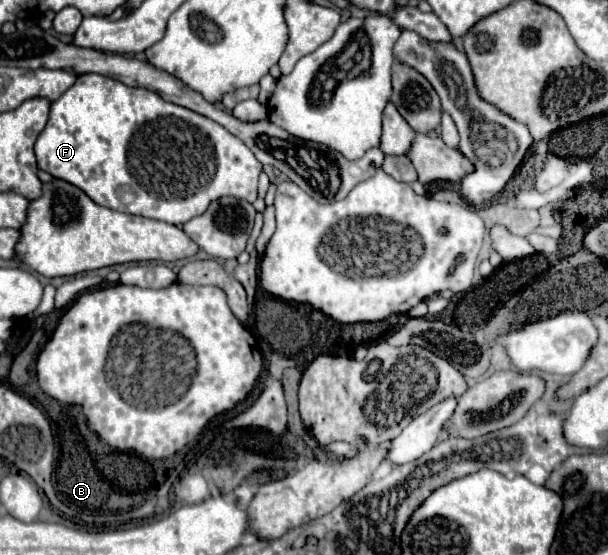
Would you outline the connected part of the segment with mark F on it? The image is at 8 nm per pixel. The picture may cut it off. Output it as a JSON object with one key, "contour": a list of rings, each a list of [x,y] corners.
{"contour":[[[82,74],[76,78],[76,82],[58,98],[52,102],[52,110],[50,110],[50,118],[46,128],[38,134],[36,144],[34,144],[34,154],[36,154],[36,164],[40,170],[52,174],[54,178],[62,178],[74,186],[78,186],[82,192],[86,192],[96,204],[106,206],[110,210],[118,210],[118,212],[126,212],[126,214],[136,214],[136,216],[144,216],[144,218],[154,218],[154,220],[162,220],[174,226],[182,226],[186,224],[190,218],[204,214],[204,210],[208,208],[208,204],[212,200],[218,200],[220,196],[236,196],[236,198],[244,198],[248,202],[254,202],[258,192],[258,174],[262,172],[262,164],[256,160],[256,156],[250,152],[250,148],[238,140],[236,136],[232,136],[224,126],[208,120],[206,116],[200,116],[188,108],[180,108],[178,104],[166,102],[164,98],[160,98],[158,94],[144,90],[144,88],[130,88],[118,80],[106,78],[102,74]]]}

